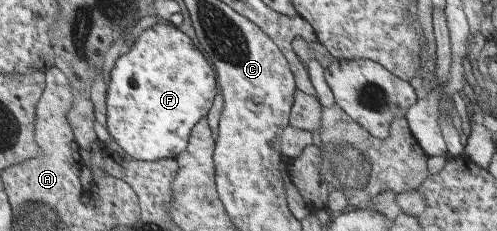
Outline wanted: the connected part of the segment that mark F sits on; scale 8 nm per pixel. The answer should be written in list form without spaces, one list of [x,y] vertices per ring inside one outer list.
[[[156,23],[142,31],[125,55],[117,57],[106,88],[106,130],[129,157],[154,162],[174,158],[185,149],[191,128],[203,115],[207,115],[213,97],[217,95],[215,73],[203,56],[195,49],[193,41],[185,33],[177,31],[173,24]]]

